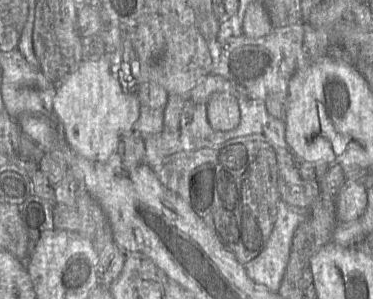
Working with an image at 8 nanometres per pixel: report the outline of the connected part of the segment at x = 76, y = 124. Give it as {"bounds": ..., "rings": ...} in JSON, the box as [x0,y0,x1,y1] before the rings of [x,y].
{"bounds":[53,51,140,162],"rings":[[[108,51],[98,60],[84,60],[72,75],[57,84],[53,107],[62,123],[66,141],[75,153],[92,161],[105,162],[117,152],[120,140],[134,132],[134,124],[140,116],[140,99],[137,92],[132,92],[133,85],[133,79],[128,82],[120,71],[117,74]]]}

